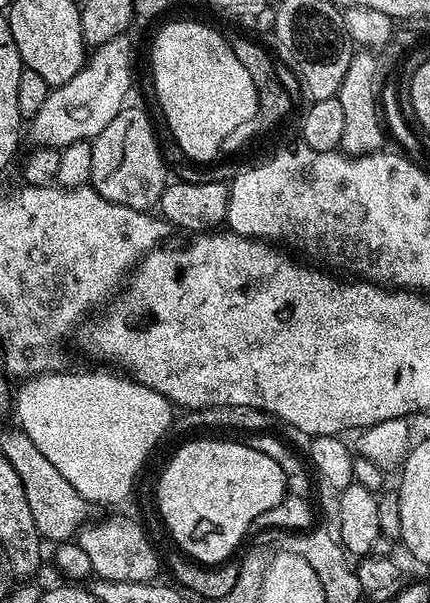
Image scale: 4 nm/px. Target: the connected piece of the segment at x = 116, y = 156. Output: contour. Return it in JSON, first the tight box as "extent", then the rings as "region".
{"extent":[90,107,169,211],"region":[[[144,107],[121,108],[119,114],[93,138],[91,146],[90,185],[101,197],[141,211],[150,211],[160,203],[169,183],[169,170],[157,142],[152,117]]]}

